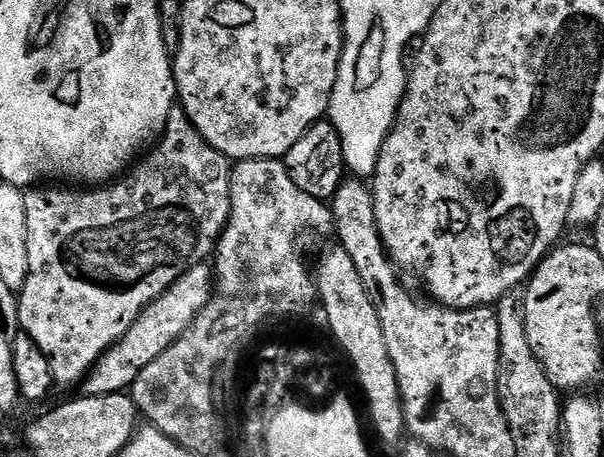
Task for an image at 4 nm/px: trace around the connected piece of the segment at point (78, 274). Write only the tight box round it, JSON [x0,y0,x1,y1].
[16,105,231,388]

